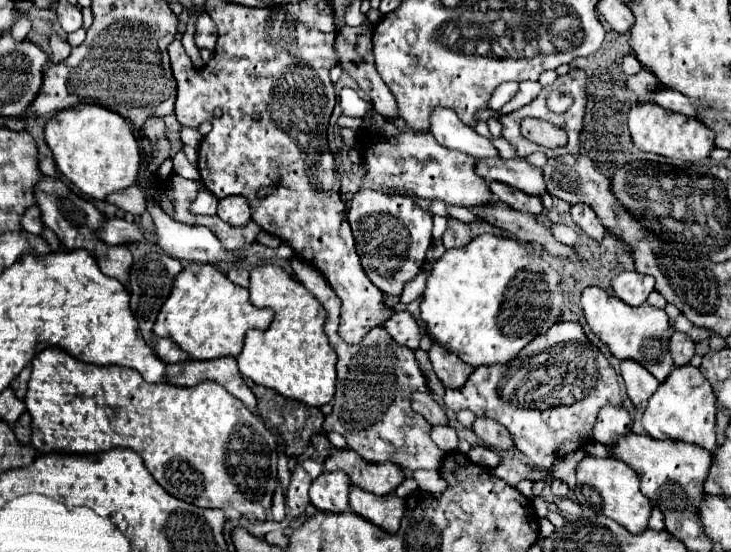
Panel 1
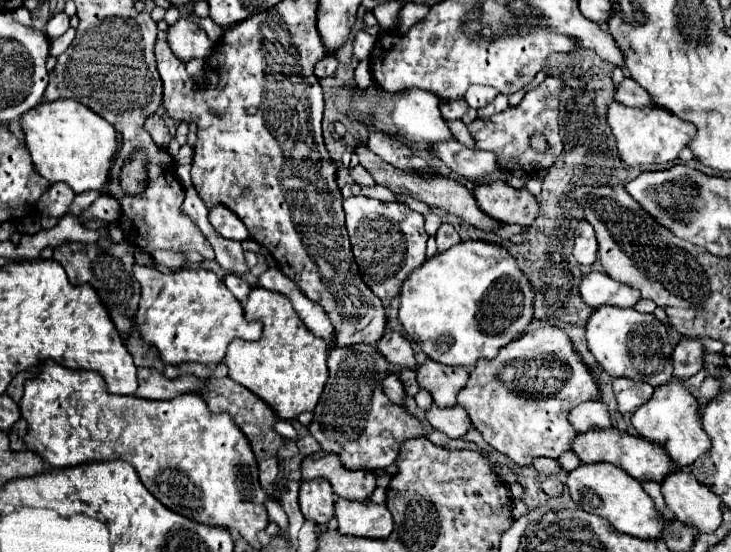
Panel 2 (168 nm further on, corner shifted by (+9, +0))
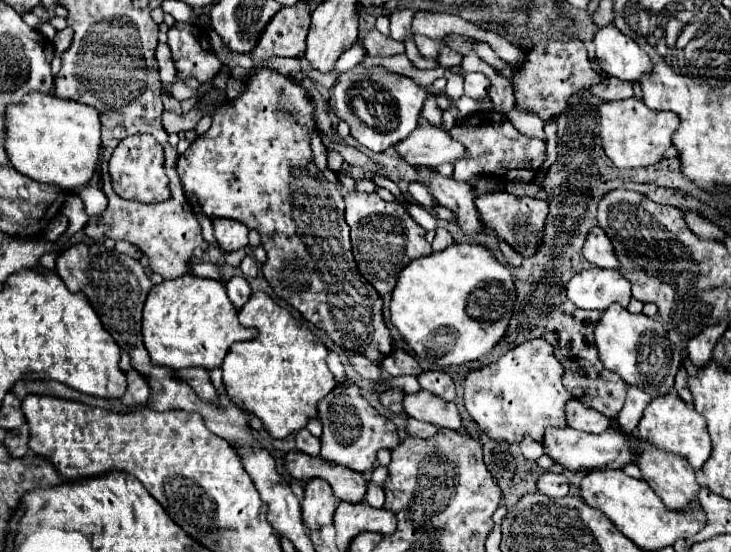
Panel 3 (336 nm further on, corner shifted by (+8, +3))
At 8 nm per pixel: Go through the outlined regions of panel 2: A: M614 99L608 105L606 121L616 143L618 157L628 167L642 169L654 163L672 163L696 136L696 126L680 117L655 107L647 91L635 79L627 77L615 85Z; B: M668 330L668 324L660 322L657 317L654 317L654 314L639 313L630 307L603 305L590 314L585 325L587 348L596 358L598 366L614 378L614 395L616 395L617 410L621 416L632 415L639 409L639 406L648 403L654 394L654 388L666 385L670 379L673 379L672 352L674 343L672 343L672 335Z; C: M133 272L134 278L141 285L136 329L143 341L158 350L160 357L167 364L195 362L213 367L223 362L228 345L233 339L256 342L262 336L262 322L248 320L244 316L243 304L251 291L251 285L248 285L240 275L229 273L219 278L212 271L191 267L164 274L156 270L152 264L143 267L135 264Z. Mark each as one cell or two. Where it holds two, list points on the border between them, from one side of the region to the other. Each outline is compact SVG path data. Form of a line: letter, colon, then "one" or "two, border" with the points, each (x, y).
A: two, border (615, 100), (628, 106), (652, 104)
B: two, border (614, 378), (616, 376), (629, 377), (637, 381), (643, 381), (653, 388)
C: two, border (223, 278), (225, 286), (242, 304)

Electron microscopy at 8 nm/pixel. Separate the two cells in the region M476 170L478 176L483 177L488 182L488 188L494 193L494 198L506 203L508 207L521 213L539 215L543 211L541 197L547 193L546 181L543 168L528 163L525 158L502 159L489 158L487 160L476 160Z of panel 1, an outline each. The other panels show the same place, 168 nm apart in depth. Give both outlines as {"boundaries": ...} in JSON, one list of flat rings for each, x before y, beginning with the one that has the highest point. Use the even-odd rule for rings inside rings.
{"boundaries":[[[489,158,476,160,478,176,485,182,499,181,524,191,528,195,543,195,547,193,543,168,528,163,525,158,502,159]],[[499,181,488,182,488,188,494,193,494,198,506,203,515,211,533,214,533,216,539,215,543,211,541,197,538,195,528,195,524,191]]]}

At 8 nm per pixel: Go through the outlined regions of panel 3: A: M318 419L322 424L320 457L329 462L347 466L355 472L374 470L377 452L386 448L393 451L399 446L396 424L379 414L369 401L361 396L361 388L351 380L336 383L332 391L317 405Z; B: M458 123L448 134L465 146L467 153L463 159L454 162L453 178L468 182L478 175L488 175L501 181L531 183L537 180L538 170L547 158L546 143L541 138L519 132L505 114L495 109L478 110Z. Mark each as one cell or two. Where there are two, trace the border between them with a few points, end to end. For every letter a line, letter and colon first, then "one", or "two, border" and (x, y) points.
A: one
B: one

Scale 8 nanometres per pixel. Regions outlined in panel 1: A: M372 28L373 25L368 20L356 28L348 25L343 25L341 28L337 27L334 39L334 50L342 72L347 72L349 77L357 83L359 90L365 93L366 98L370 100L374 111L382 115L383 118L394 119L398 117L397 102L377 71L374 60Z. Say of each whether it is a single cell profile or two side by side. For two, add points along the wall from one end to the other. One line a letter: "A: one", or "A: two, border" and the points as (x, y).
A: one

